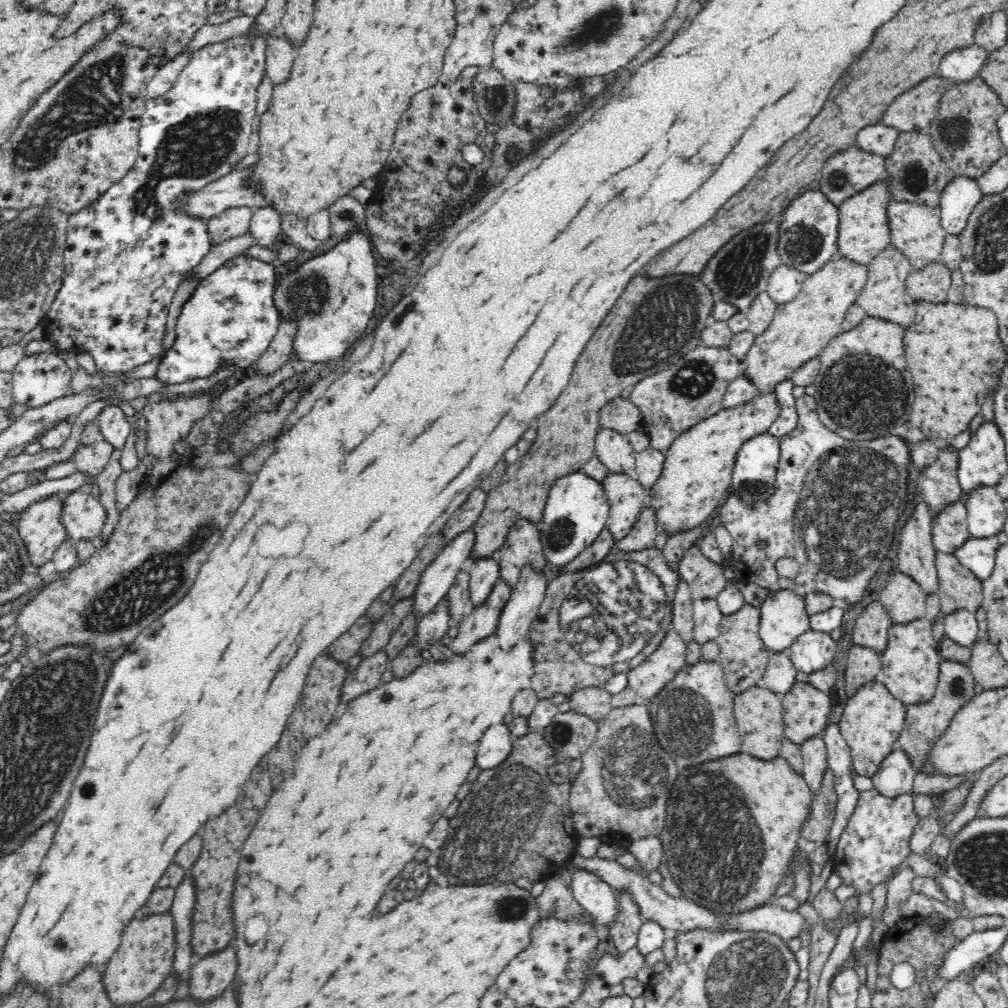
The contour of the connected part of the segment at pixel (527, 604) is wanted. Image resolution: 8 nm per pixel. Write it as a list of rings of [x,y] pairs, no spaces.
[[[533,566],[522,568],[519,582],[502,608],[496,630],[496,634],[500,634],[502,648],[512,648],[522,637],[528,636],[545,600],[547,587],[543,572],[537,572]]]

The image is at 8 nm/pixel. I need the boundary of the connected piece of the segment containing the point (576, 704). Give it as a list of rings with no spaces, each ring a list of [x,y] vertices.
[[[591,687],[574,692],[569,699],[572,711],[586,715],[593,721],[603,722],[612,709],[610,705],[612,694],[602,687]]]

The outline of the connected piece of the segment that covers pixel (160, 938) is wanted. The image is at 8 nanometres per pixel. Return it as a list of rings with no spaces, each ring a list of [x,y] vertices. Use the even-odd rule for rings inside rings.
[[[171,911],[148,915],[142,920],[132,919],[128,926],[125,926],[120,946],[105,965],[104,986],[110,1000],[118,1006],[134,1004],[156,992],[164,978],[172,972],[175,944],[174,919]]]

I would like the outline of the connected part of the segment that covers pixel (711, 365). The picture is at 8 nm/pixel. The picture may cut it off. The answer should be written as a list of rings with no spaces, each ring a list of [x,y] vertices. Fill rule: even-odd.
[[[699,345],[666,370],[642,378],[630,401],[642,413],[642,427],[650,437],[650,446],[665,452],[683,432],[722,409],[728,385],[743,372],[739,358],[726,347]]]

